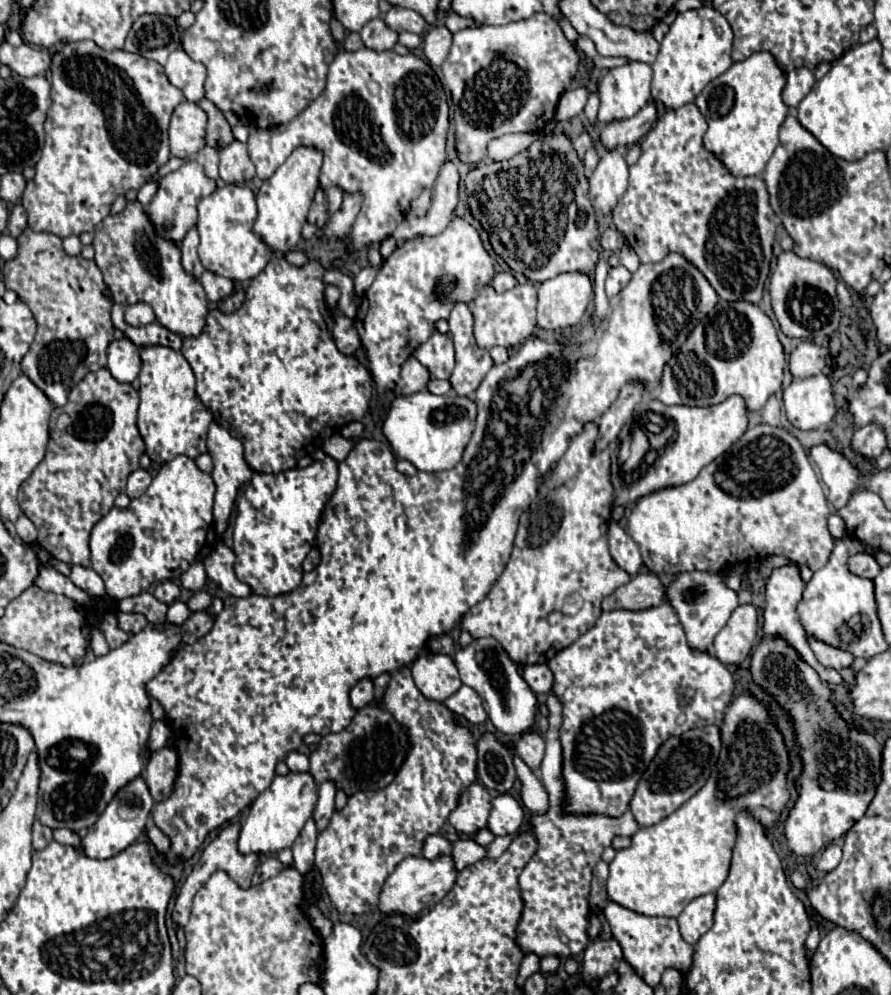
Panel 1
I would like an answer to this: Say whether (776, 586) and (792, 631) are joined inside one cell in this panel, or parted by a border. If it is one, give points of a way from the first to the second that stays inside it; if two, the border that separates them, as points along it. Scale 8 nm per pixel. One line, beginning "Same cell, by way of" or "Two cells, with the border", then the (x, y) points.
Same cell, by way of (782, 609)

